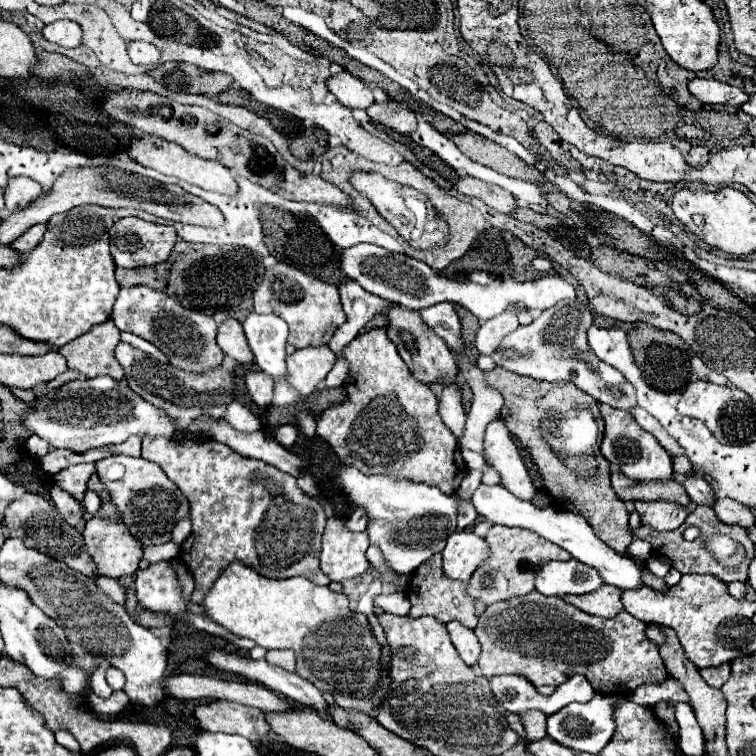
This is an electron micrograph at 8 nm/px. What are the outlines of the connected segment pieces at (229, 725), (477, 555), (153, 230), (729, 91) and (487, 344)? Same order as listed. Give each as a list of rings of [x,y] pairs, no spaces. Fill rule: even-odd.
[[[214,700],[210,704],[202,704],[196,708],[194,716],[202,730],[238,734],[250,742],[256,742],[270,732],[266,714],[262,710],[230,700]]]
[[[470,530],[454,532],[444,548],[444,572],[448,578],[468,582],[482,560],[488,558],[488,544]]]
[[[120,218],[110,228],[110,254],[116,266],[122,266],[122,268],[160,264],[170,256],[174,244],[176,244],[176,230],[172,226],[160,226],[140,218]]]
[[[694,78],[688,84],[688,88],[704,104],[728,104],[728,106],[740,108],[750,98],[740,88],[734,88],[718,80],[706,80],[706,78]]]
[[[502,312],[500,316],[492,318],[492,320],[486,320],[478,334],[476,334],[476,348],[480,354],[492,354],[492,350],[498,348],[500,340],[518,328],[518,318],[510,312]]]

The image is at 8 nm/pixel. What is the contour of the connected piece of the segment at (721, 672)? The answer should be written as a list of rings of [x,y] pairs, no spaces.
[[[730,662],[720,664],[720,666],[716,666],[716,668],[702,668],[700,674],[702,674],[702,678],[704,678],[710,686],[720,688],[720,686],[728,680],[728,676],[730,676]]]

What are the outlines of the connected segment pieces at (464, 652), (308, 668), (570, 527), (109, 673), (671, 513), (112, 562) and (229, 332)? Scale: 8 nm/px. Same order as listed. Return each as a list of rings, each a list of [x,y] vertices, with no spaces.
[[[448,622],[446,630],[448,630],[448,634],[452,638],[452,644],[458,650],[460,658],[468,666],[476,666],[476,662],[480,658],[480,642],[478,642],[474,630],[468,630],[460,622]]]
[[[232,562],[220,572],[212,588],[202,600],[202,608],[208,618],[224,626],[236,636],[250,638],[264,648],[290,648],[298,658],[298,674],[322,692],[346,692],[346,694],[370,694],[376,690],[380,678],[380,646],[370,630],[366,616],[358,616],[348,608],[348,598],[344,594],[332,592],[328,586],[318,586],[308,578],[290,580],[270,580],[260,576],[256,570],[242,562]]]
[[[480,484],[472,496],[472,502],[478,510],[480,516],[484,516],[488,522],[492,524],[502,524],[502,526],[510,526],[510,528],[524,528],[524,530],[532,530],[538,536],[562,546],[564,550],[568,550],[572,554],[572,558],[580,560],[582,564],[588,564],[592,568],[598,570],[598,574],[604,578],[606,584],[618,586],[620,590],[634,590],[642,586],[642,572],[636,566],[634,560],[616,554],[612,548],[608,548],[592,530],[590,524],[580,516],[580,514],[572,514],[566,510],[554,510],[552,506],[548,508],[538,508],[532,502],[524,502],[520,498],[516,498],[514,494],[510,494],[504,486],[486,486]]]
[[[112,666],[106,670],[106,680],[108,680],[108,684],[110,684],[112,690],[122,690],[124,688],[124,682],[126,682],[124,674],[120,670],[112,668]]]
[[[634,502],[642,524],[654,530],[676,530],[688,516],[688,510],[674,502]]]
[[[112,502],[102,504],[100,512],[86,522],[82,536],[84,536],[84,550],[90,554],[96,566],[96,576],[120,580],[120,578],[132,576],[138,570],[138,562],[142,558],[142,546],[136,538],[130,536],[128,528],[120,522],[120,514]]]
[[[228,318],[218,326],[218,346],[226,356],[234,358],[240,364],[252,364],[254,360],[252,350],[248,350],[242,324],[234,318]]]

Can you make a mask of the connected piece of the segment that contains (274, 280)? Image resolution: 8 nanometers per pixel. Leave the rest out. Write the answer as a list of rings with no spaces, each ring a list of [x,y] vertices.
[[[284,262],[268,268],[264,272],[262,284],[254,290],[254,312],[258,314],[278,314],[290,326],[288,344],[296,348],[308,348],[316,344],[328,344],[338,326],[346,322],[340,294],[334,284],[322,282],[304,274],[298,268],[292,268]]]

